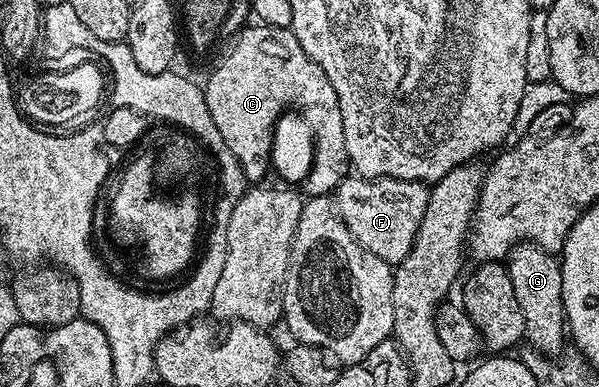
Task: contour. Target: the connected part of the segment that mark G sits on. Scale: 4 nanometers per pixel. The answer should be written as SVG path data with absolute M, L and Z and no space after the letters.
M523 242L511 250L508 267L512 291L516 294L516 302L520 302L520 311L524 314L525 339L529 347L547 358L563 355L565 348L562 347L568 344L568 325L562 297L562 266L559 257L555 253L545 252L540 246Z

